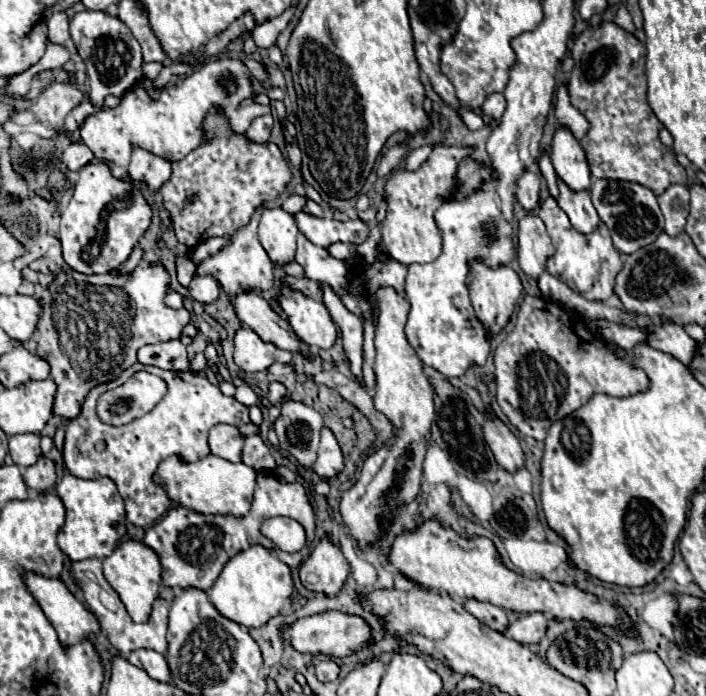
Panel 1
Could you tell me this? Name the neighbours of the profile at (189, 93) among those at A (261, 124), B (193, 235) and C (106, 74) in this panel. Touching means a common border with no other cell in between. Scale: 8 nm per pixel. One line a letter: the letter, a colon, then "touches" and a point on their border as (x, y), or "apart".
A: touches (255, 119)
B: touches (203, 131)
C: touches (128, 90)

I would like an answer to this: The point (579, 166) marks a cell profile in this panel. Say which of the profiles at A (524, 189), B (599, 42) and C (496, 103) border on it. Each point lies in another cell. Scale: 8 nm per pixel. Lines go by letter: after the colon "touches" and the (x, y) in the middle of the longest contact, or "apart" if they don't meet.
A: apart
B: touches (585, 158)
C: apart

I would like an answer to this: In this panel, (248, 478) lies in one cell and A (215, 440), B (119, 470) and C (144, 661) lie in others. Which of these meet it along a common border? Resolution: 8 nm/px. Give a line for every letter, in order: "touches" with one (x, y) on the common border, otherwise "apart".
A: touches (224, 458)
B: touches (183, 462)
C: apart

